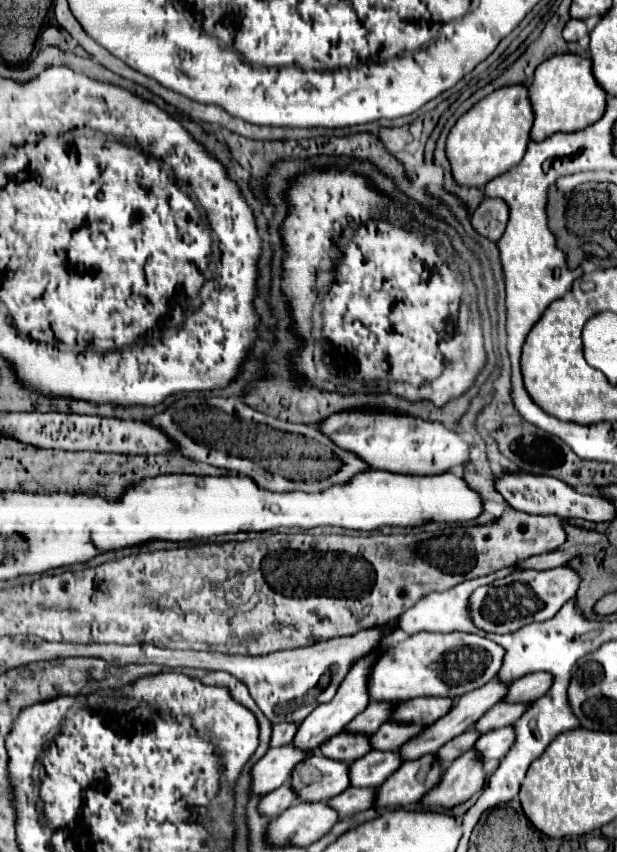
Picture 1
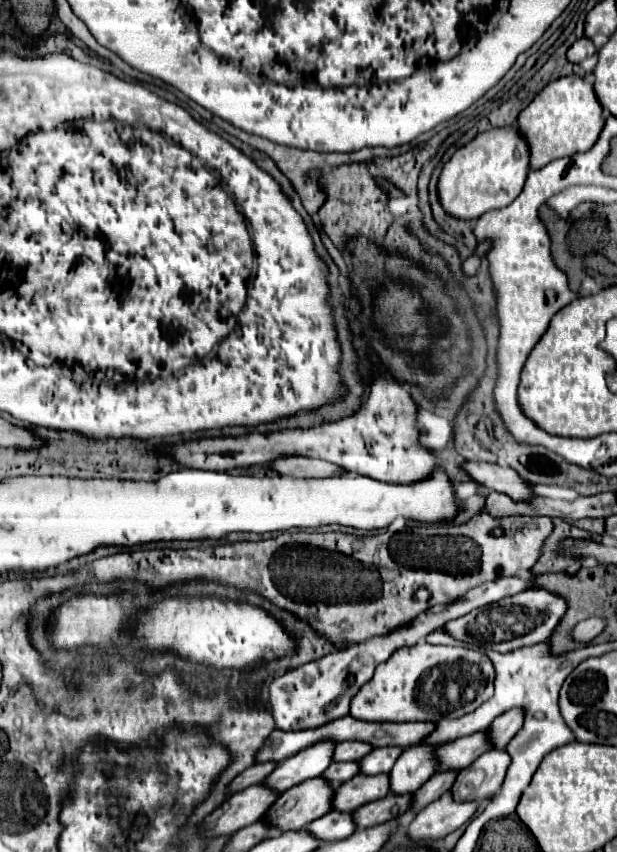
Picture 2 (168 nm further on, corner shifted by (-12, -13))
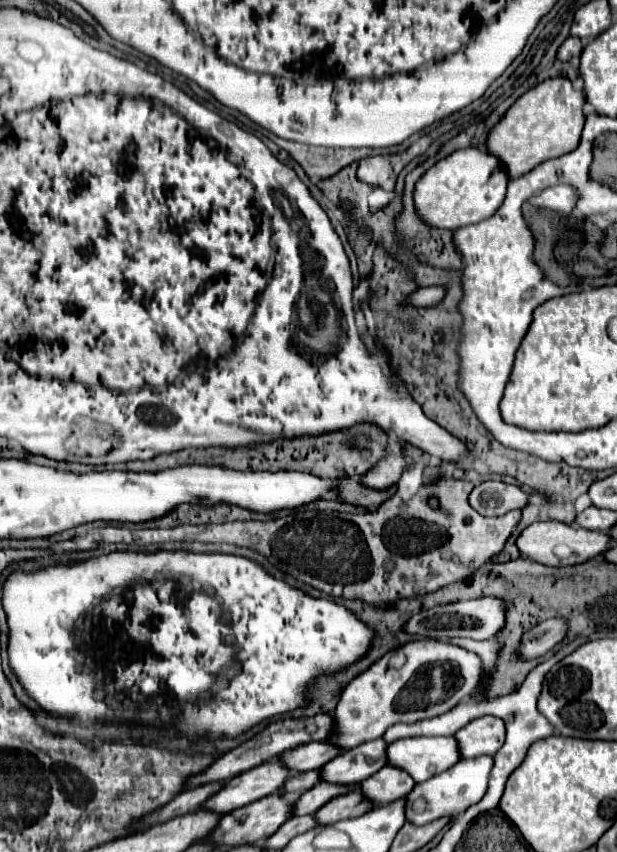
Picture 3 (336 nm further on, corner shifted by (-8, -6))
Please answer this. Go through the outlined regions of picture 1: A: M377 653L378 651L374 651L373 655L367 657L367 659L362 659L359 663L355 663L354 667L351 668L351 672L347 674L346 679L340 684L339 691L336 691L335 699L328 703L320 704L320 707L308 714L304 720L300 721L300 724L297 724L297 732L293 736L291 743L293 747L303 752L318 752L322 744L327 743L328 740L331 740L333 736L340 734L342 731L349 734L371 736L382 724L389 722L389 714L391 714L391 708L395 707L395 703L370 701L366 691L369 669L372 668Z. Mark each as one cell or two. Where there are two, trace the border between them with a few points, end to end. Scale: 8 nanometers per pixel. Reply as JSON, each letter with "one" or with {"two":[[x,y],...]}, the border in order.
{"A":{"two":[[370,701],[363,710],[343,726],[343,730]]}}

